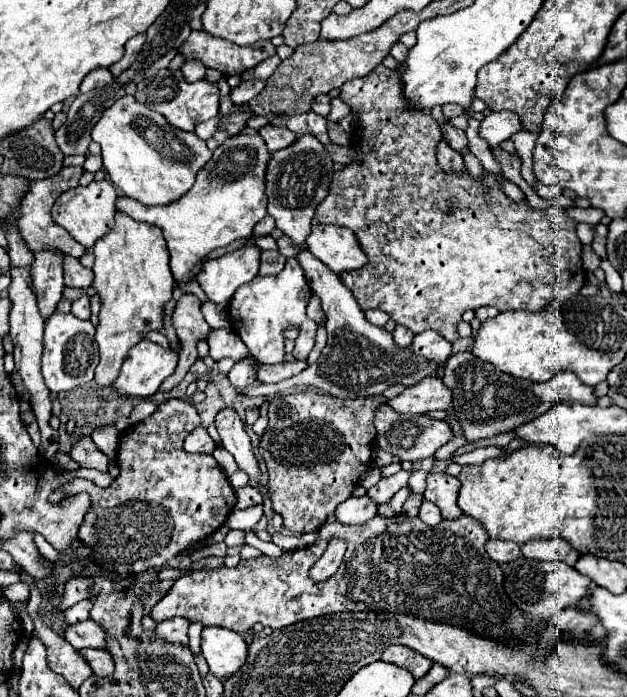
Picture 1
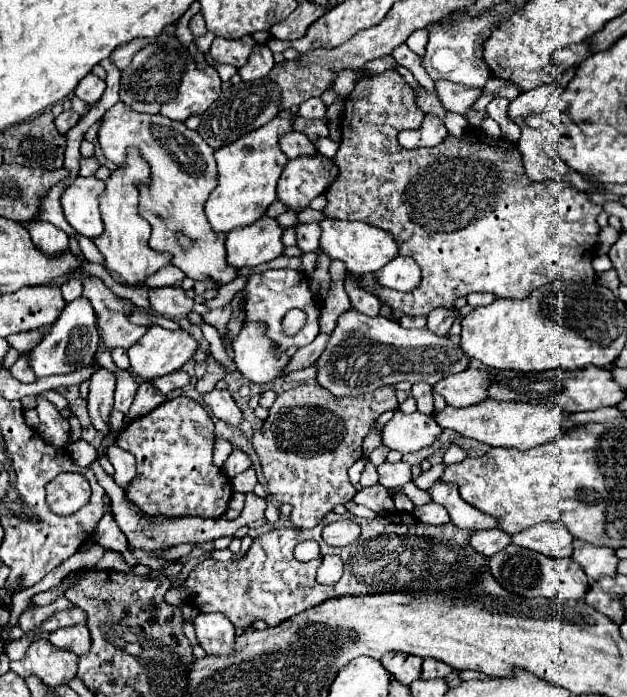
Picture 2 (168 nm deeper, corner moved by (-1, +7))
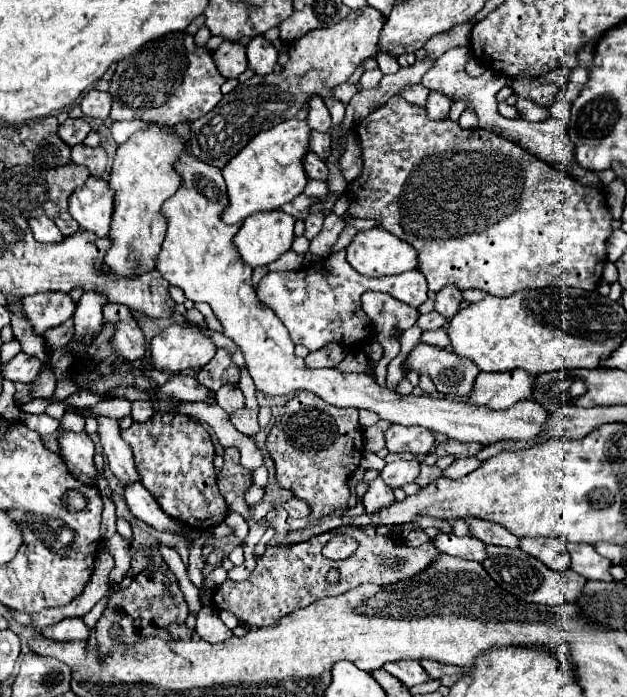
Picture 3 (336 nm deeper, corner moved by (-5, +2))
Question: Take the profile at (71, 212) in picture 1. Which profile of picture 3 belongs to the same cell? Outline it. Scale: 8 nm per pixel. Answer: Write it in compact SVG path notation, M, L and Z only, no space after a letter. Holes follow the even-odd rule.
M89 177L83 187L75 189L69 197L71 217L87 231L93 231L99 237L109 233L111 215L113 215L113 197L109 183L99 177Z

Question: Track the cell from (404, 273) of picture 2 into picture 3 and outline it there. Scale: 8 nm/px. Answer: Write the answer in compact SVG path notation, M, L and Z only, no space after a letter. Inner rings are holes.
M345 249L331 253L323 261L325 269L299 269L289 273L269 271L259 287L259 299L273 309L279 321L287 327L295 345L305 345L309 351L317 351L327 343L341 343L347 349L363 345L363 341L371 339L371 319L361 309L361 295L365 291L387 291L391 297L419 307L427 301L427 281L421 271L399 273L381 279L369 279L359 275L345 259ZM267 291L275 291L267 295Z

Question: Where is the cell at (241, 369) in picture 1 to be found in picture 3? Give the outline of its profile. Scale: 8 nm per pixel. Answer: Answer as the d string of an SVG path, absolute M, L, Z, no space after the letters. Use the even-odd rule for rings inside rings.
M185 151L179 157L177 169L183 177L183 183L179 187L179 191L167 199L167 203L163 205L163 215L167 219L167 235L161 247L161 253L157 257L157 269L161 271L163 279L169 285L175 285L179 289L183 289L185 297L193 303L207 303L211 305L213 313L217 315L217 319L221 321L225 335L235 341L239 345L239 349L245 355L245 363L247 369L257 385L259 391L267 393L267 395L291 395L297 391L313 391L317 397L321 397L325 403L335 405L335 407L355 407L355 409L369 409L375 411L379 415L379 419L389 421L389 423L399 423L399 425L419 425L425 427L429 431L437 431L443 433L451 439L469 443L495 443L501 439L535 439L547 419L547 411L535 403L535 401L519 401L509 409L489 409L489 407L475 407L463 401L451 401L451 399L441 399L441 397L415 397L415 395L407 395L407 397L399 397L395 391L391 391L389 387L381 387L377 383L377 379L373 375L367 373L341 373L337 369L309 369L305 367L305 361L301 357L295 357L293 349L293 341L287 333L287 329L283 327L283 323L275 317L275 313L271 313L271 309L267 305L263 305L257 299L257 293L251 285L251 267L247 267L243 263L243 259L239 257L239 253L235 251L233 245L233 237L239 231L239 225L225 225L221 221L221 213L227 209L227 189L225 189L225 179L221 175L219 169L195 159L189 151Z

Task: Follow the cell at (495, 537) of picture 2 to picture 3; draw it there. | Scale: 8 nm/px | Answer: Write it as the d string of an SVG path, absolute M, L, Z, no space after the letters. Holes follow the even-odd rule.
M453 533L449 535L437 535L433 537L433 545L437 547L439 553L447 553L453 557L463 557L471 561L483 561L487 557L485 553L485 543L475 539L475 537L457 537Z

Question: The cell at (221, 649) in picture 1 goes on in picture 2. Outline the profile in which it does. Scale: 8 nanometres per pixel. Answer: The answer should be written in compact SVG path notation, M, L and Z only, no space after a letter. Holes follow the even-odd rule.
M199 614L195 632L209 656L227 656L235 648L235 626L223 614Z

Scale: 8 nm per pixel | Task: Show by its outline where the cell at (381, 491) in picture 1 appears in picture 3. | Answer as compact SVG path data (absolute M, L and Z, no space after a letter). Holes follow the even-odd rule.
M417 459L387 463L385 469L381 471L381 479L387 485L391 485L393 489L397 489L401 485L407 485L407 483L413 483L417 475L419 475L419 461Z

